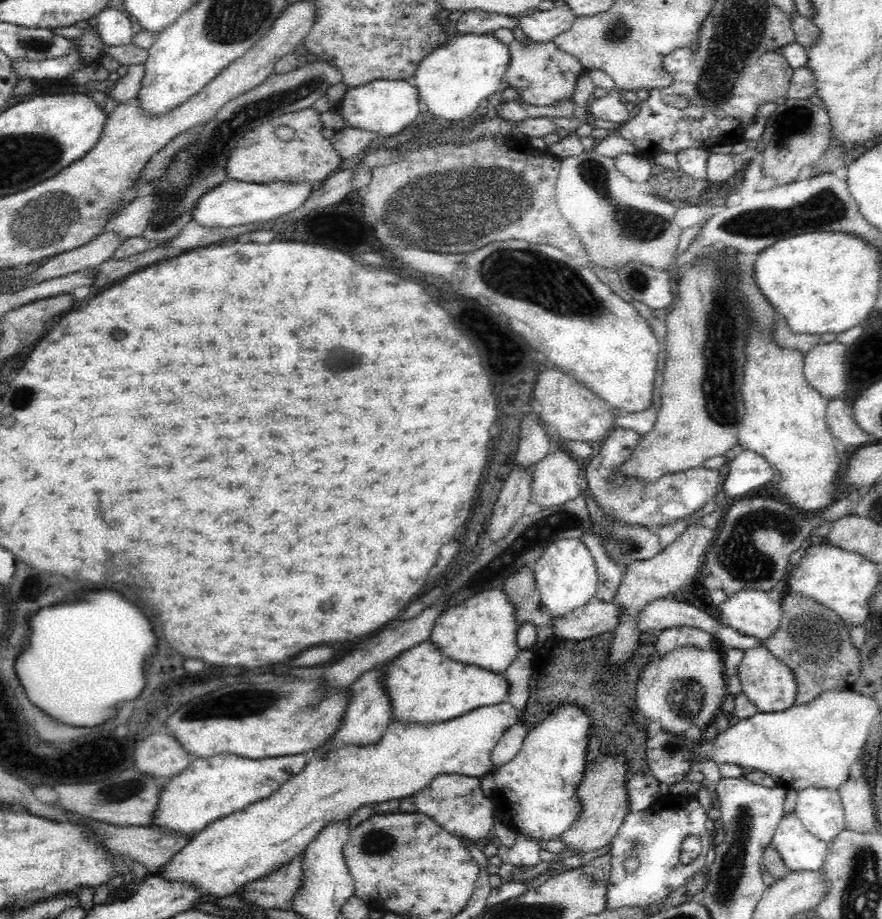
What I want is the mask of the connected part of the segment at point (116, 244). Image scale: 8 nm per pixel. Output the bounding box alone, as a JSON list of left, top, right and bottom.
[28,230,124,286]

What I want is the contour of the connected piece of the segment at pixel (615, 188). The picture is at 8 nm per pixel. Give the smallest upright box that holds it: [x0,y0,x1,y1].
[554,150,681,271]

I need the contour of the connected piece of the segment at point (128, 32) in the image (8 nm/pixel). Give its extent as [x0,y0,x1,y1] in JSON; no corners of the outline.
[96,6,134,48]

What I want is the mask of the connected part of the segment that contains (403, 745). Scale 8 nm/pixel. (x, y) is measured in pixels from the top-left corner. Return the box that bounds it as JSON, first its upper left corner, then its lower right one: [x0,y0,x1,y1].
[154,696,520,898]

